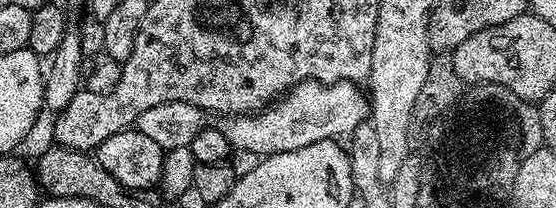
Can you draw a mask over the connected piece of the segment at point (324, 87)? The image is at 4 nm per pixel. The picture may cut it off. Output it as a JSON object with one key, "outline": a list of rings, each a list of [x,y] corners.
{"outline":[[[307,79],[292,86],[286,96],[280,97],[262,112],[234,117],[225,126],[224,134],[236,151],[245,150],[254,156],[295,151],[325,138],[333,140],[343,134],[349,136],[365,114],[365,98],[358,90],[351,82],[322,83]]]}

